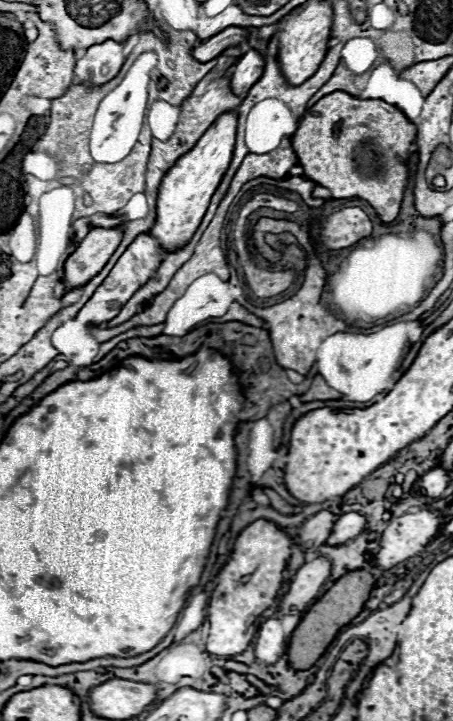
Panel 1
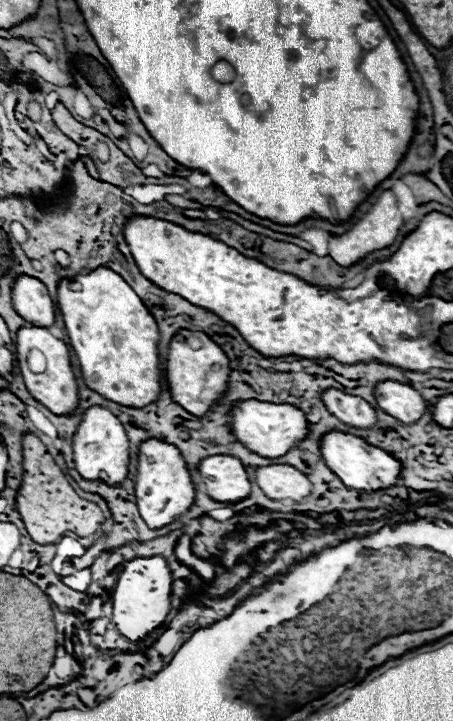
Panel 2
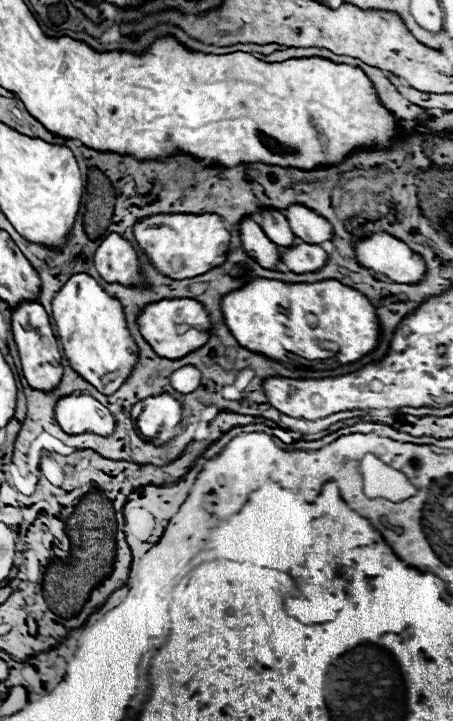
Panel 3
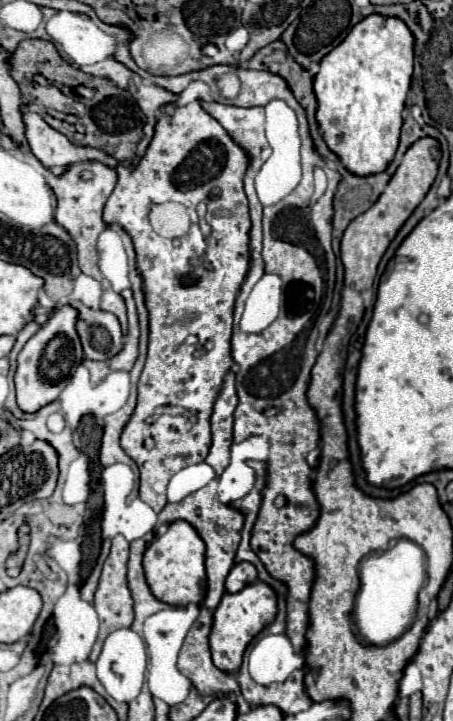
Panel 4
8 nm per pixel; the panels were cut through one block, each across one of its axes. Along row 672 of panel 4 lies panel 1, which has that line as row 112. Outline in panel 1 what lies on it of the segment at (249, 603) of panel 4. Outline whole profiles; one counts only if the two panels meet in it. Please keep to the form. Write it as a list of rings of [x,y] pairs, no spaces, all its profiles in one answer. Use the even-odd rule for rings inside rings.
[[[236,112],[222,114],[200,138],[200,142],[184,156],[178,158],[178,162],[168,170],[168,174],[162,178],[160,188],[158,188],[158,200],[156,200],[156,222],[154,226],[146,232],[154,236],[162,250],[166,254],[178,252],[184,248],[196,228],[202,222],[202,216],[208,208],[208,202],[220,184],[220,178],[224,176],[224,170],[228,168],[232,160],[232,150],[236,142]]]

